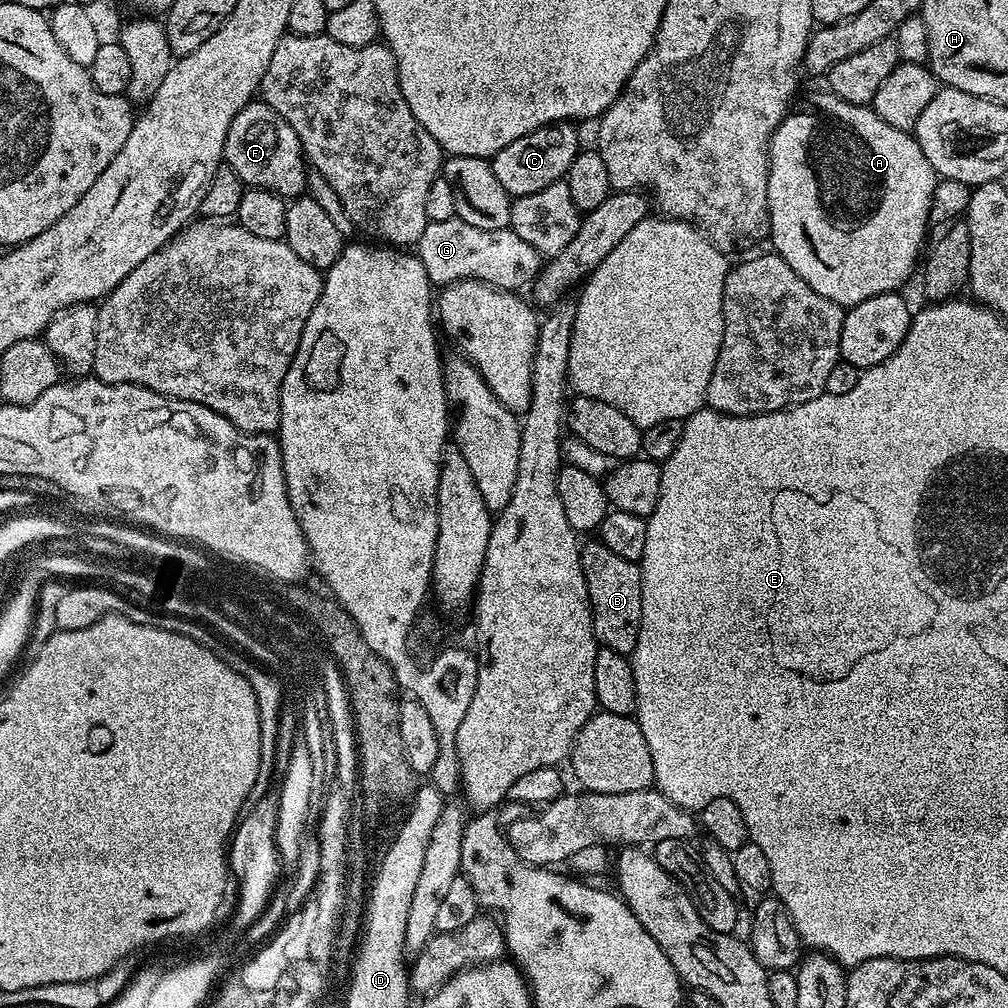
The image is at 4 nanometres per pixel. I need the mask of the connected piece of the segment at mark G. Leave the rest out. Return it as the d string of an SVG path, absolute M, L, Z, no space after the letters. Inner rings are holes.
M453 218L446 222L428 223L426 230L422 230L422 238L420 243L415 245L414 252L420 257L422 266L426 266L428 281L434 286L452 284L455 280L481 280L495 288L516 292L527 289L535 281L542 267L540 253L534 250L534 246L530 246L530 242L518 238L518 234L514 234L511 228L479 229L459 218Z

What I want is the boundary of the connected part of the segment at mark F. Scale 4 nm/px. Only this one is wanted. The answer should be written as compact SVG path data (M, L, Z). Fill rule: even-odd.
M263 102L246 105L230 122L223 163L231 166L246 186L265 188L285 198L305 195L308 186L310 172L306 167L304 151L300 149L298 134L294 134L288 123Z

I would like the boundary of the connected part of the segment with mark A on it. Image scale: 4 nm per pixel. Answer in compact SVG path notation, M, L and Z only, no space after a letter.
M831 90L823 91L814 93L801 108L793 107L772 135L768 147L768 209L772 227L770 244L776 255L784 259L786 266L790 266L790 270L794 270L794 274L798 274L798 278L802 278L802 282L810 286L810 290L818 290L822 298L847 310L858 302L866 302L866 298L903 289L902 286L911 278L912 271L915 268L917 271L918 261L925 251L924 235L929 235L930 232L928 215L938 177L930 162L926 162L926 154L922 154L922 146L918 146L912 132L903 132L890 126L890 122L882 122L882 118L878 118L878 114L871 106L851 104L835 96Z

